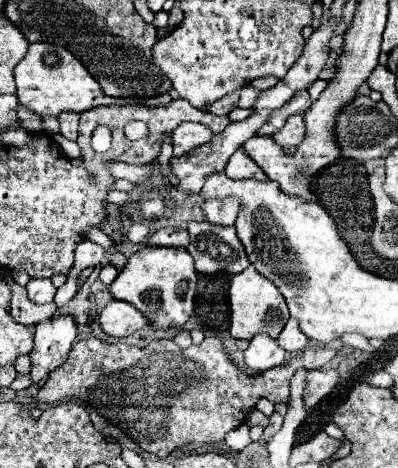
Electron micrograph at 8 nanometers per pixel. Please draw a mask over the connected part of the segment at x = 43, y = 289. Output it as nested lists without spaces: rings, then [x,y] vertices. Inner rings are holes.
[[[30,279],[26,285],[26,291],[28,291],[28,299],[34,303],[40,303],[40,305],[52,303],[54,295],[56,295],[56,289],[50,279]]]

